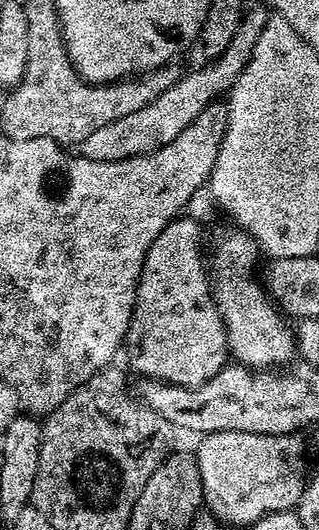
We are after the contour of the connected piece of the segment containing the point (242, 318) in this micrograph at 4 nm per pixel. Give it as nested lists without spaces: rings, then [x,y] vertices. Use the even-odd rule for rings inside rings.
[[[233,232],[214,246],[214,259],[208,262],[212,275],[214,306],[226,330],[229,357],[239,367],[254,372],[269,371],[269,366],[282,366],[296,354],[296,334],[278,306],[271,301],[265,285],[254,275],[253,266],[260,259],[258,243],[245,232]]]

